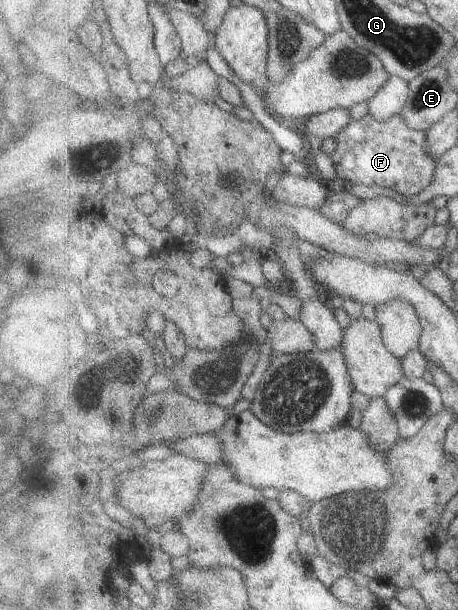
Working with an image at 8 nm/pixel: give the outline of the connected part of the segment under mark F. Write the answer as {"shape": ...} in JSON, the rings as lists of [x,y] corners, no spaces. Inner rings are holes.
{"shape":[[[370,114],[352,122],[341,130],[336,137],[337,150],[332,156],[332,164],[336,168],[339,180],[348,180],[353,185],[384,186],[391,188],[406,197],[413,197],[426,190],[435,181],[435,172],[439,168],[438,159],[427,153],[428,133],[412,128],[402,116],[396,115],[381,121]]]}

